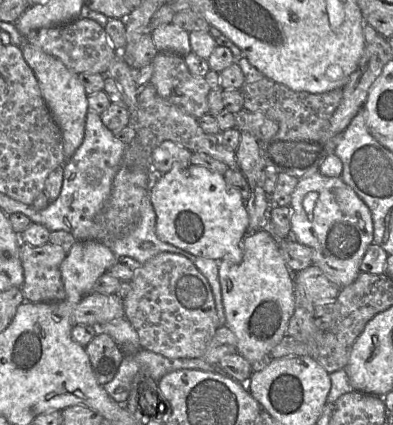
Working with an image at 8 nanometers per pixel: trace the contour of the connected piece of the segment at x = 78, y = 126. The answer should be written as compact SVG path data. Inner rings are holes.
M26 41L20 48L26 63L37 78L42 97L51 116L61 130L64 162L66 162L74 155L84 139L88 95L78 79L78 74L70 71L58 58L47 54L41 48Z

